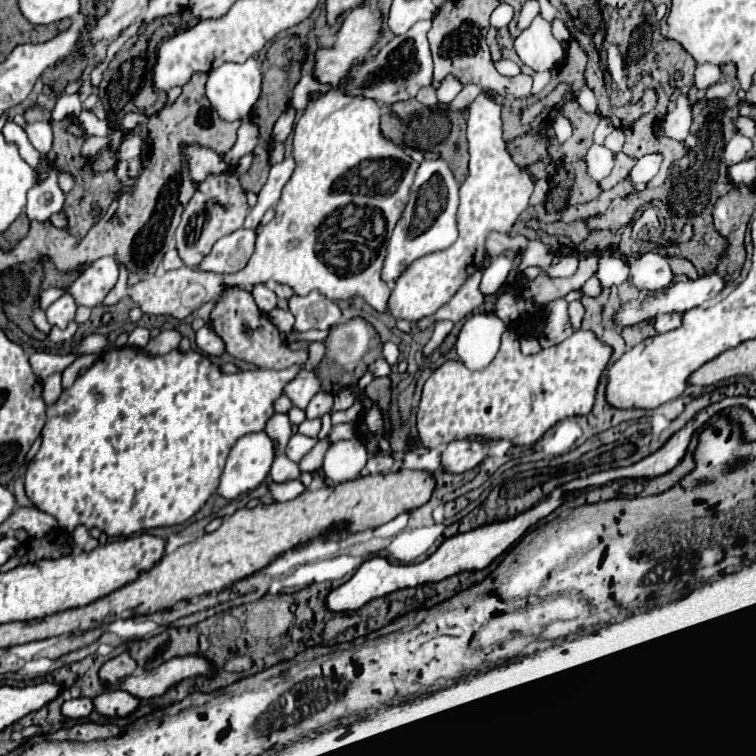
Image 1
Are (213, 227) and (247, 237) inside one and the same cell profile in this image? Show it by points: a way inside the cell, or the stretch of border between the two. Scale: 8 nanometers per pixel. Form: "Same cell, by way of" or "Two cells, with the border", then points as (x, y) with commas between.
Two cells, with the border (197, 267), (220, 238), (228, 236), (228, 234), (243, 227)

